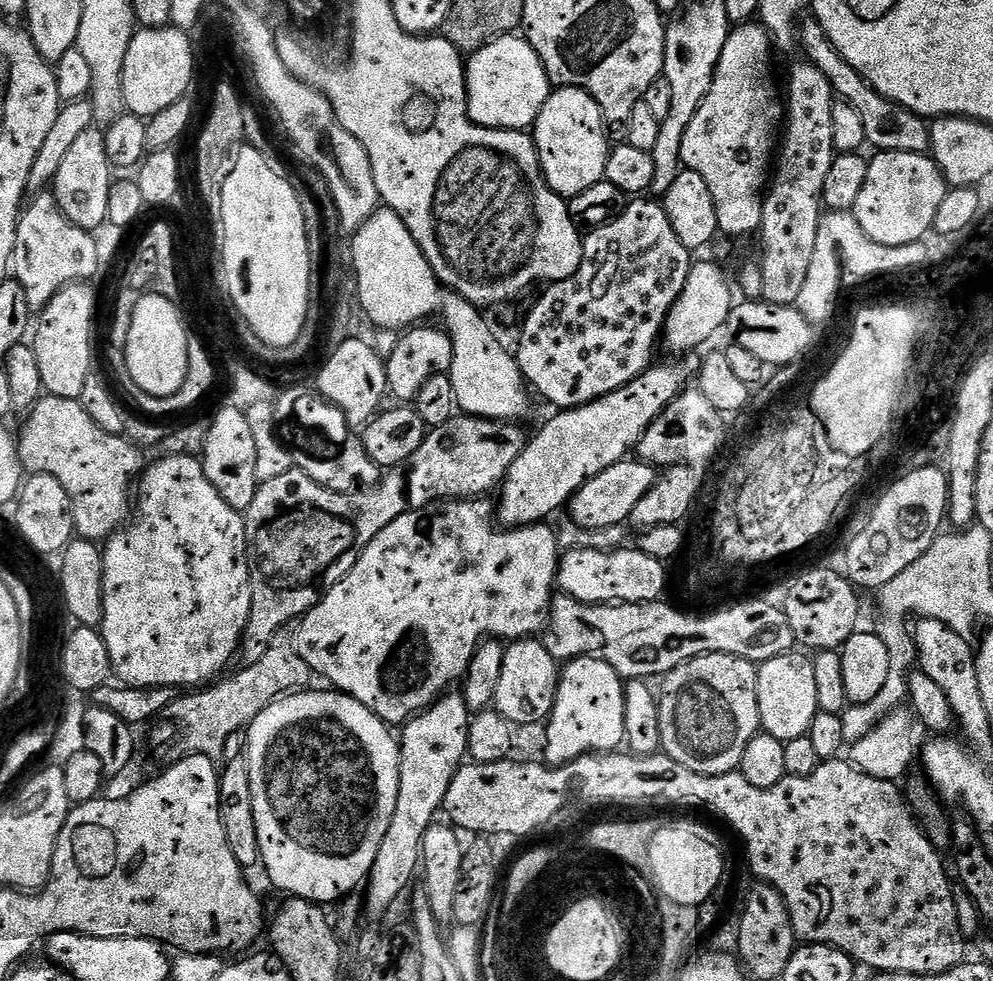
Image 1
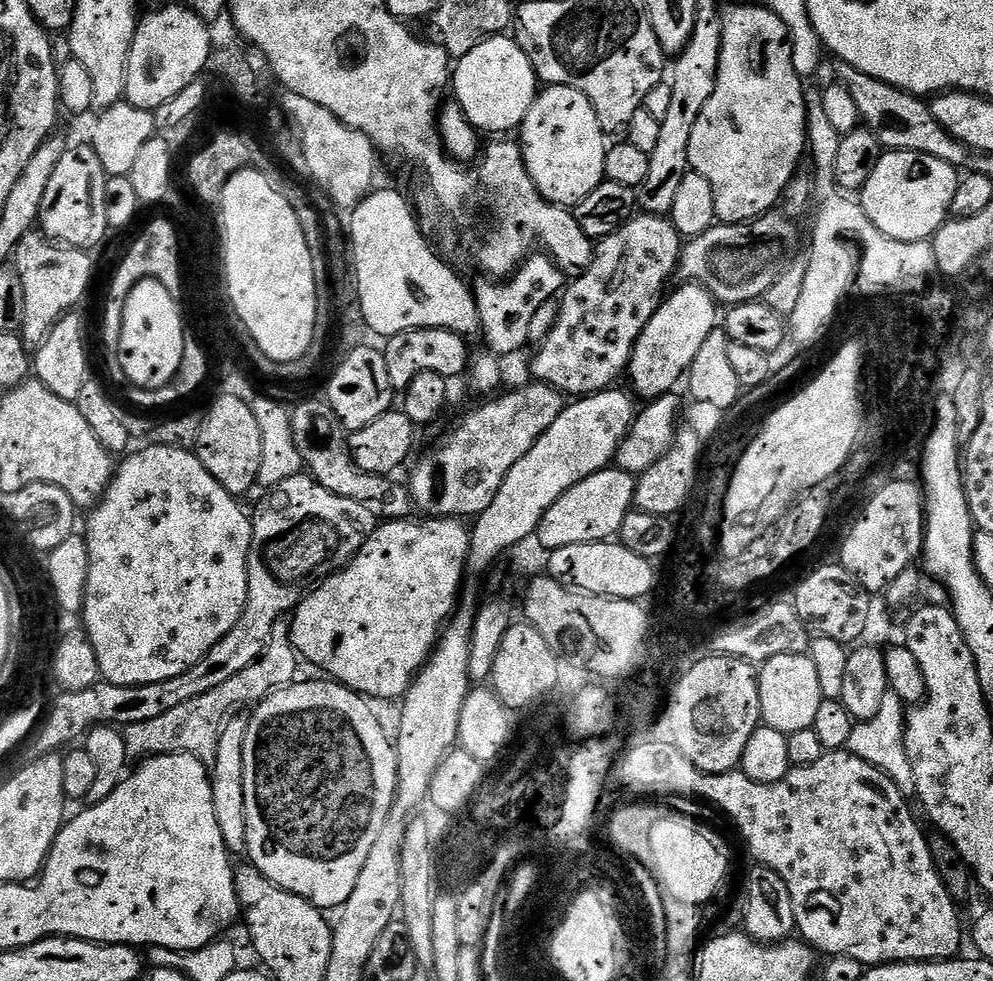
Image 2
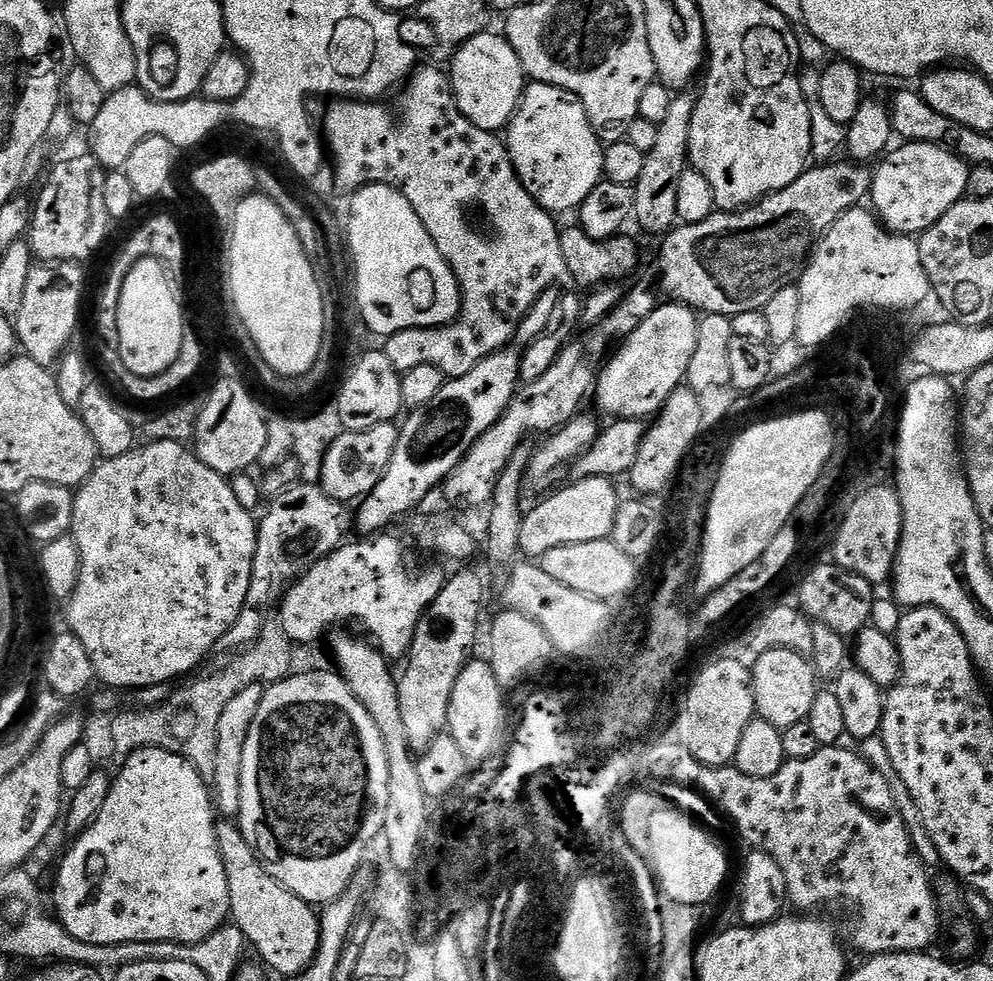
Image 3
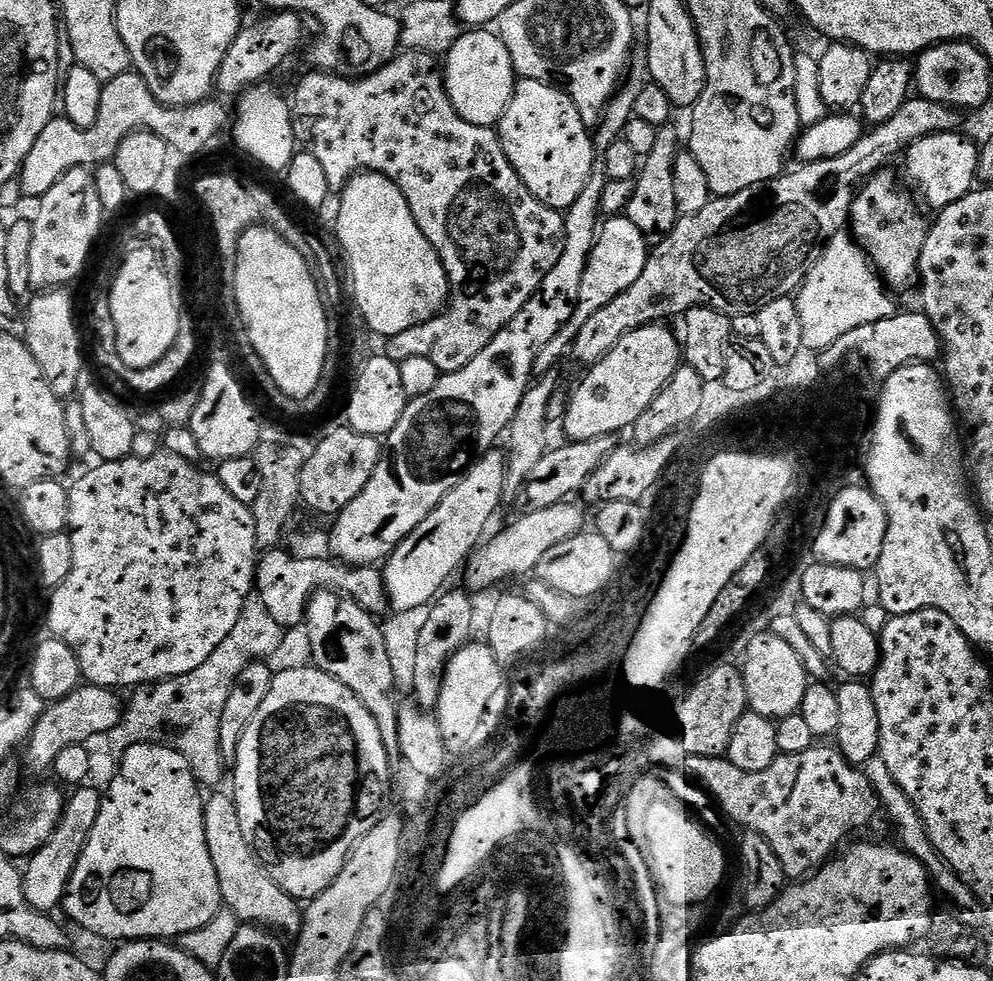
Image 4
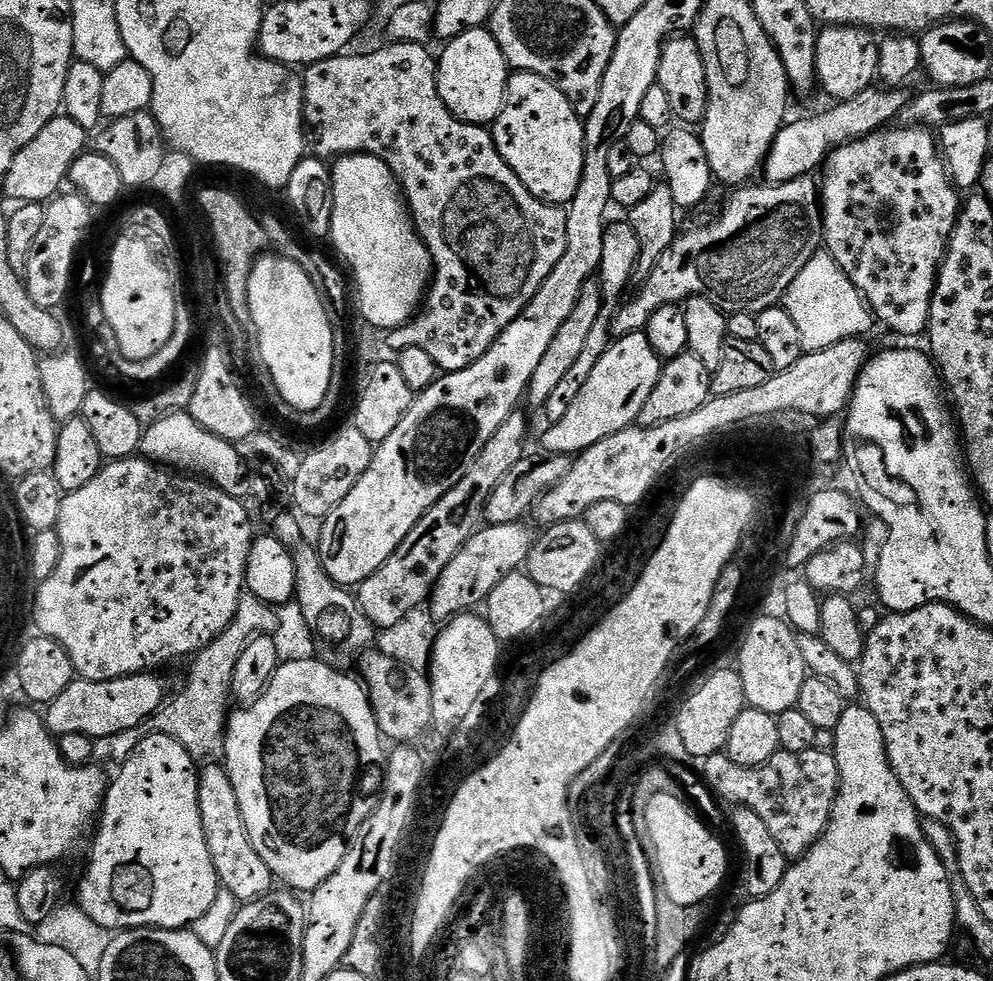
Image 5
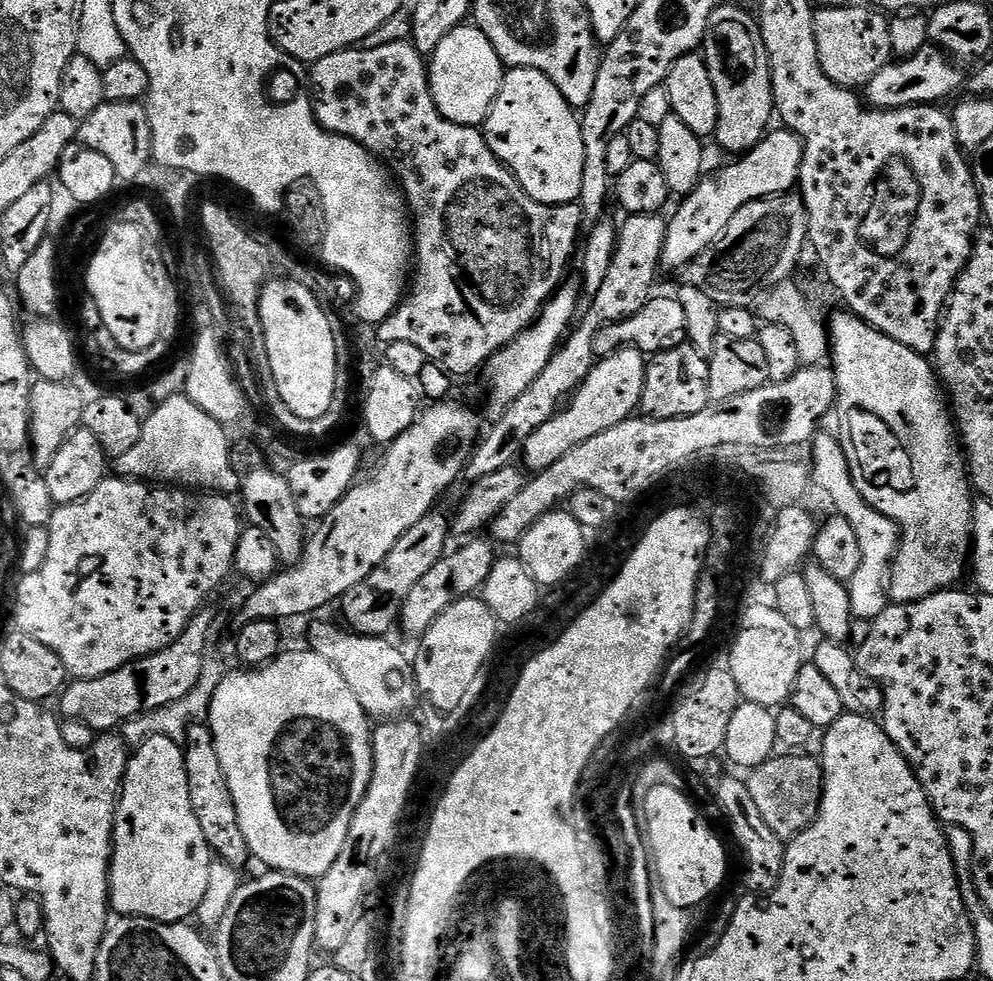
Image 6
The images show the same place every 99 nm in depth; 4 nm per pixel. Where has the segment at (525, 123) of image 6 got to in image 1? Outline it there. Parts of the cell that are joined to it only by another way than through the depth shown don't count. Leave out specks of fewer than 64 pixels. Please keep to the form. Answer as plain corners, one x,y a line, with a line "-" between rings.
560,86
548,95
546,106
542,106
534,125
534,139
540,159
540,169
544,171
546,182
565,200
573,200
575,196
582,194
582,190
590,190
590,186
604,179
610,151
607,130
609,131
598,102
594,102
594,98
586,90

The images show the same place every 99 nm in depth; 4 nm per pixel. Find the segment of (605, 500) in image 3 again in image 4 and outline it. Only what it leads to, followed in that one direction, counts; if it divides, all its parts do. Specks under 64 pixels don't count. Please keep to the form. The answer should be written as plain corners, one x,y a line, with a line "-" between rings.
576,502
555,504
546,510
534,510
534,514
517,515
516,521
509,528
504,528
496,537
485,539
476,551
468,558
466,573
468,572
467,587
473,593
484,592
503,580
510,580
514,576
524,576
535,573
538,562
542,562
546,550
550,546
558,546
566,538
574,538
579,532
585,531
584,512

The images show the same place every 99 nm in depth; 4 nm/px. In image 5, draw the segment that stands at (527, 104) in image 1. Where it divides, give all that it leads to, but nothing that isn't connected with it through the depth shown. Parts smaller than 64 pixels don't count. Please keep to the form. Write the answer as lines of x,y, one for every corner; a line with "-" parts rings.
482,27
455,36
443,48
444,53
439,53
436,65
438,94
442,102
467,124
491,125
504,105
504,91
510,75
510,65
498,42
487,27

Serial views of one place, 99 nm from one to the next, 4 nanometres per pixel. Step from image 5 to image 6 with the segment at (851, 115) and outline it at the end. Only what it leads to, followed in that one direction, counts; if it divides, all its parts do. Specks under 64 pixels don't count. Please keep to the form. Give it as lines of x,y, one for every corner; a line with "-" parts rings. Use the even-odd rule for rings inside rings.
929,42
918,50
918,54
912,54
905,60
896,58
878,74
874,74
872,81
866,85
866,100
873,108
885,108
886,110
898,110
899,108
909,108
915,104
939,105
940,100
955,94
965,83
965,73
960,73
961,69
949,57
945,56
944,51
937,48
935,44
-
787,130
769,131
763,140
743,153
733,164
720,168
717,172
709,171
700,179
699,186
691,194
683,197
676,208
676,213
668,220
668,233
664,247
663,267
682,270
692,263
698,254
702,254
714,242
722,238
730,218
742,210
752,200
761,200
767,196
780,196
797,187
802,166
804,147
802,142

